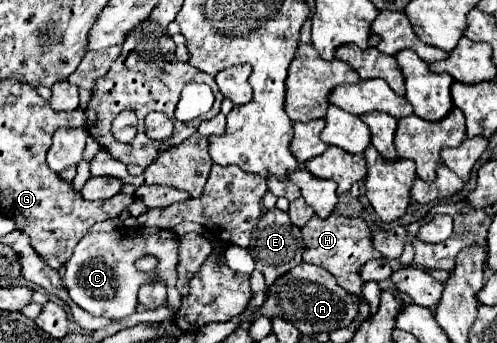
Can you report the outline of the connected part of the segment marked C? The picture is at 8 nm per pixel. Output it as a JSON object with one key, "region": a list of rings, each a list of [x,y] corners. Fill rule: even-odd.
{"region":[[[136,226],[136,230],[120,228],[106,234],[86,234],[78,242],[78,248],[74,248],[72,258],[66,262],[64,266],[66,272],[62,282],[72,302],[76,302],[82,310],[94,316],[110,318],[110,320],[120,320],[136,312],[136,298],[138,298],[140,286],[148,282],[162,282],[168,290],[168,308],[172,314],[176,314],[182,302],[182,296],[176,288],[178,262],[180,262],[178,236],[172,230],[142,228],[142,226]],[[146,254],[152,254],[158,258],[158,268],[154,276],[138,272],[134,266],[136,258]]]}

